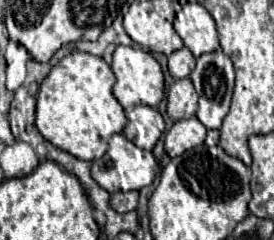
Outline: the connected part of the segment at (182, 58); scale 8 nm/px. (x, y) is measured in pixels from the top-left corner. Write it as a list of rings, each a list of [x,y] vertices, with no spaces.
[[[188,48],[176,50],[174,54],[168,56],[168,70],[174,80],[188,78],[190,72],[194,70],[194,66],[196,66],[196,58],[192,56],[192,52]]]

